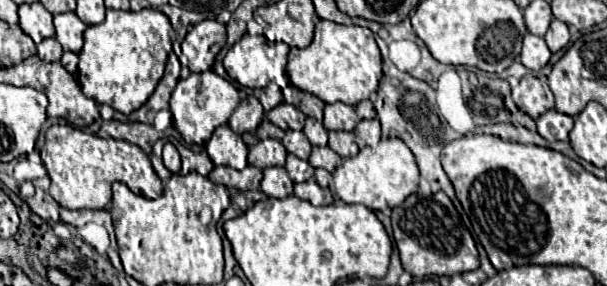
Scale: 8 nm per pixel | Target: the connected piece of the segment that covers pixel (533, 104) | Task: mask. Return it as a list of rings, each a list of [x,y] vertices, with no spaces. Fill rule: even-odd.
[[[525,76],[519,80],[519,84],[513,88],[513,102],[533,120],[555,106],[547,81],[535,76]]]

